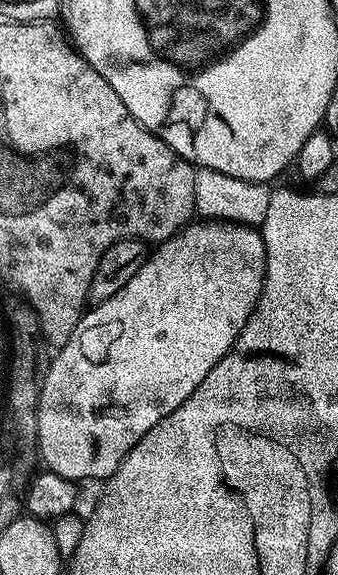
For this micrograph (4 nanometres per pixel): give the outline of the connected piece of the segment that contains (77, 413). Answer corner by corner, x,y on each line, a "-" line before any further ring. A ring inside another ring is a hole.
197,220
180,230
175,236
171,236
166,242
160,243
146,259
145,266
139,272
135,272
135,276
131,276
131,280
127,280
127,284
123,284
123,288
119,288
115,296
86,309
71,340
67,340
67,344
56,351
57,359
55,356
50,361
42,394
39,396
38,430
35,439
35,446
41,449
41,456
49,465
46,467
52,473
64,478
108,480
117,471
119,464
123,464
127,452
131,452
131,448
135,448
135,444
139,444
139,440
143,440
143,436
147,436
147,432
151,432
151,428
155,428
155,424
159,424
163,416
175,412
175,408
179,408
179,404
183,404
183,400
187,400
187,396
191,396
191,392
195,392
195,388
203,384
207,372
211,372
211,368
215,368
215,364
219,364
219,360
227,356
239,332
243,332
247,320
252,316
253,309
257,307
264,283
265,245
260,229
240,226
238,222

